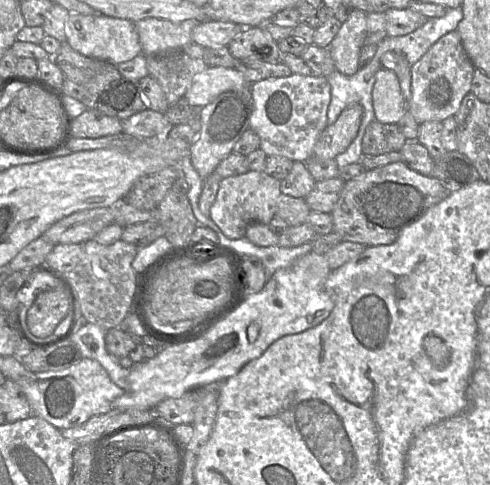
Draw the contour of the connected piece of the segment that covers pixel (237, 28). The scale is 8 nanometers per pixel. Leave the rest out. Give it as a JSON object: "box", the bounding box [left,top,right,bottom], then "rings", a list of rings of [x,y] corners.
{"box":[191,20,242,48],"rings":[[[205,20],[194,27],[191,38],[204,48],[228,47],[242,31],[242,26],[232,22]]]}

